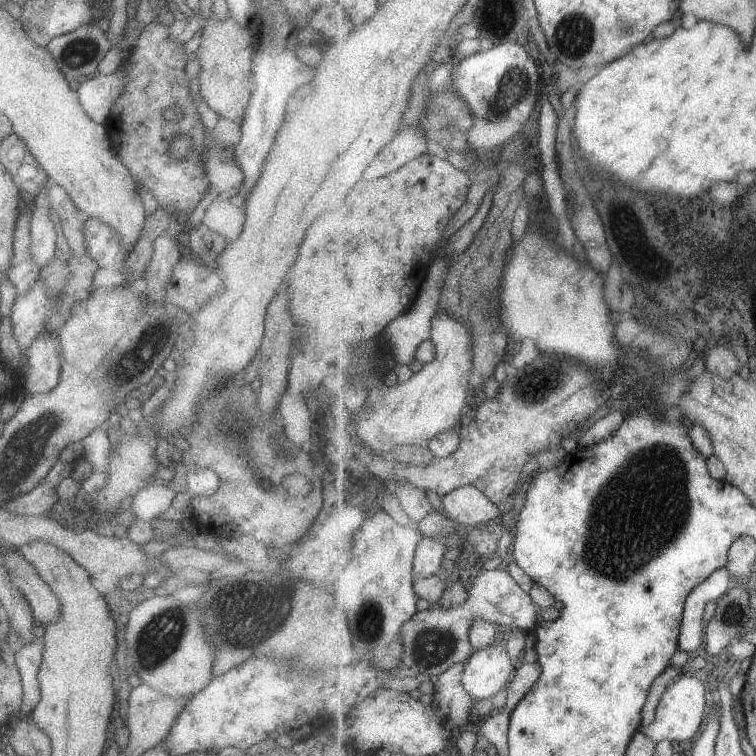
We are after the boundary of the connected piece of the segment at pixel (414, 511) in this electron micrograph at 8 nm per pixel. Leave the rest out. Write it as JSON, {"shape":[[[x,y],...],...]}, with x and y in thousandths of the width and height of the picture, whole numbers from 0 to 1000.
{"shape":[[[540,630],[526,634],[524,640],[526,640],[525,651],[532,663],[532,672],[546,688],[556,690],[566,685],[569,677],[574,677],[574,667],[569,664],[563,649],[542,639]]]}

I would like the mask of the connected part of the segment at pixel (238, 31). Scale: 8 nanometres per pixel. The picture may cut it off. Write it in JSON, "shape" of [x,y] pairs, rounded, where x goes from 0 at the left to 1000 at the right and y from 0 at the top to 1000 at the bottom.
{"shape":[[[302,21],[299,26],[275,24],[275,32],[267,36],[266,57],[262,63],[262,79],[266,93],[263,123],[270,135],[290,153],[307,156],[316,164],[323,159],[323,146],[331,132],[331,101],[333,101],[333,45],[331,40],[315,37],[312,26]]]}

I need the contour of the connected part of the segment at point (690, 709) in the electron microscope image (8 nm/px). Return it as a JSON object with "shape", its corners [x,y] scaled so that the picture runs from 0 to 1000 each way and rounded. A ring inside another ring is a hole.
{"shape":[[[902,893],[901,898],[886,905],[873,929],[870,950],[865,960],[848,960],[848,967],[854,968],[869,983],[876,979],[905,980],[918,976],[923,971],[929,958],[937,952],[937,913],[942,906],[931,905],[930,899],[915,893]]]}

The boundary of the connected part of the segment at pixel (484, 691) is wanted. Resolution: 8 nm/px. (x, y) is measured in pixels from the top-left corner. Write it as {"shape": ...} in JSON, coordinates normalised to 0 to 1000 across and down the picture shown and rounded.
{"shape":[[[649,852],[640,860],[626,860],[611,906],[628,927],[651,925],[675,906],[685,880],[677,878],[671,854]]]}

